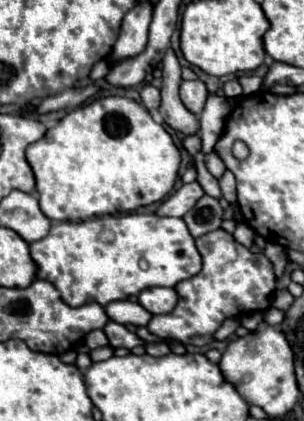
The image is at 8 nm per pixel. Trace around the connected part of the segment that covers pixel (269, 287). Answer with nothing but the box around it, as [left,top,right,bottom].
[146,228,276,346]

